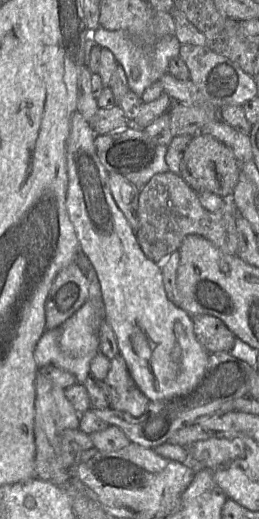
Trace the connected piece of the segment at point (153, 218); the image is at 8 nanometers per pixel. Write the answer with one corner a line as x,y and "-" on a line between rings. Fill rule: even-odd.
171,171
154,175
147,184
139,189
138,198
138,220
139,228
135,232
136,239
145,255
162,265
162,263
177,251
185,237
199,235
217,246
225,253
236,255
239,238
237,231
237,220
241,216
236,203
231,197
225,197
224,204
217,211
208,211
203,207
198,194
184,181
184,179

